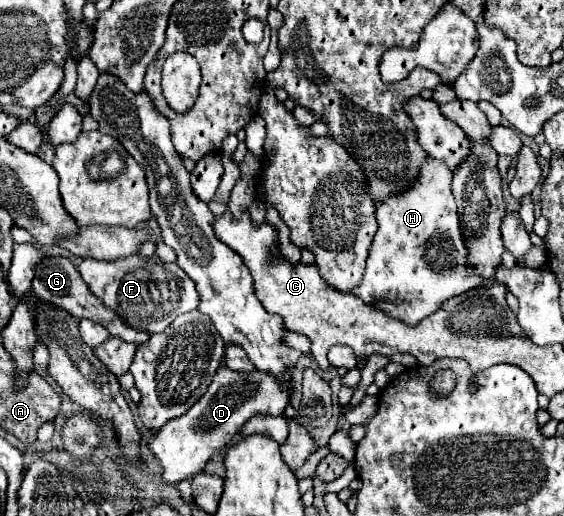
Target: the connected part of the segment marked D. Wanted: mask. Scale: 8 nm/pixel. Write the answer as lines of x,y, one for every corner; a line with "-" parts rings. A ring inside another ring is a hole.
228,367
216,371
208,391
192,405
182,417
168,421
160,427
148,441
150,451
160,459
166,483
178,483
182,479
194,477
206,465
206,461
224,445
232,441
242,423
246,423
254,413
280,415
288,407
288,395
282,391
280,383
272,375
262,375
254,371
252,375
240,375

